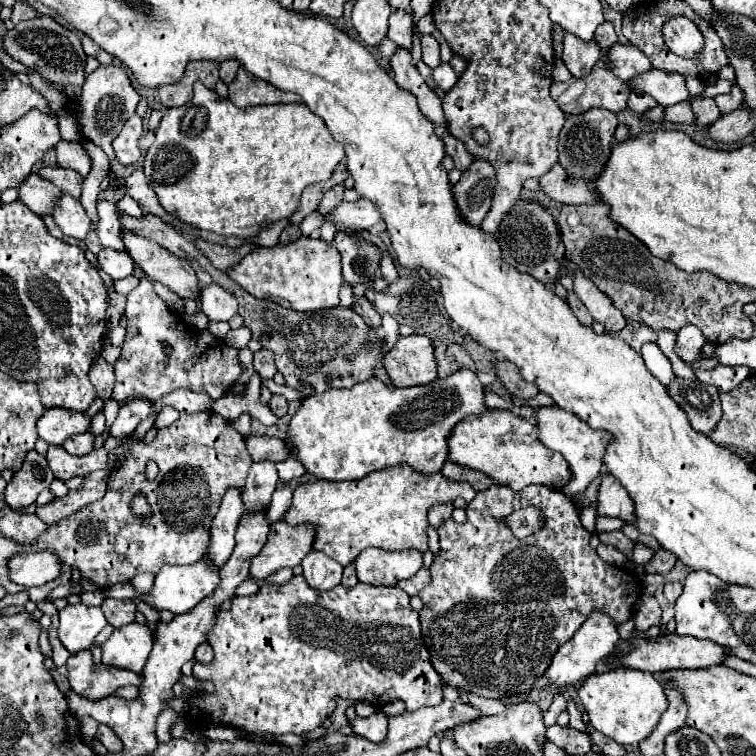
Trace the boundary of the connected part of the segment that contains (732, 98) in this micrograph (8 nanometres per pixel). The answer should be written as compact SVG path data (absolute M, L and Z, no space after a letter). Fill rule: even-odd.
M733 84L731 92L729 94L721 94L721 96L715 96L715 102L719 106L721 112L731 112L731 110L737 110L739 106L743 106L743 90Z

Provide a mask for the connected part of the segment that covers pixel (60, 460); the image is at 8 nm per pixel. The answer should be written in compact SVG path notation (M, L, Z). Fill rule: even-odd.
M49 446L47 462L55 478L69 480L73 476L89 476L93 470L107 468L107 452L101 448L101 450L93 450L87 456L71 456L63 448Z

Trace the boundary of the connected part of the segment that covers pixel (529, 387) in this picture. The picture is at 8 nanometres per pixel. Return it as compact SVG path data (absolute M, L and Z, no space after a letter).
M497 360L493 364L493 370L495 374L499 376L499 380L503 382L503 386L517 398L533 398L537 396L537 388L535 384L531 382L525 382L521 376L519 376L519 370L513 366L513 364L507 364L507 360Z

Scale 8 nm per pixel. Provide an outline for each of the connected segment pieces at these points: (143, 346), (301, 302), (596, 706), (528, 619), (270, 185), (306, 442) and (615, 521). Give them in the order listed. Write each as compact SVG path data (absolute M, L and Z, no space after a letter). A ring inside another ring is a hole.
M143 276L139 286L127 296L125 318L127 336L123 342L123 352L119 364L113 364L117 382L111 398L115 402L121 404L133 398L159 400L177 388L203 392L217 400L233 388L241 372L237 348L215 338L209 330L199 330L193 336L191 328L185 326L179 314L169 310L167 304L153 292L153 284L147 276Z
M301 236L291 244L277 244L273 248L257 248L231 266L227 276L257 298L267 298L283 308L301 312L339 306L339 288L343 284L339 252L331 244L311 236Z
M617 668L587 676L579 688L579 698L589 714L591 726L623 746L637 746L641 740L645 740L655 730L659 718L669 706L659 680L651 672L631 668Z
M493 484L491 488L487 490L481 490L477 492L475 500L471 500L467 504L467 522L465 524L455 524L453 520L445 522L441 528L439 528L439 538L441 538L441 554L433 560L429 572L431 572L431 584L425 586L421 592L419 592L419 598L423 600L423 608L419 612L419 618L421 618L421 630L423 630L423 640L427 644L427 650L431 654L431 664L435 666L435 670L443 676L443 682L445 684L451 684L451 686L457 686L457 688L465 688L467 692L473 692L473 694L479 694L483 698L503 698L503 696L509 696L509 694L517 694L517 690L529 690L541 676L543 672L547 670L547 664L551 660L551 656L555 654L555 648L559 648L559 644L565 644L579 628L581 624L593 614L593 612L603 612L607 616L611 616L615 620L617 626L621 626L623 622L627 622L631 616L633 616L633 606L635 602L641 598L641 586L639 582L623 568L617 568L617 566L611 566L607 562L603 562L597 552L589 546L589 538L591 534L583 528L581 524L581 518L579 518L579 510L577 506L567 500L567 496L563 496L563 492L559 490L553 490L549 486L541 486L541 484L531 484L519 492L511 490L511 488L505 488L501 484ZM527 506L539 506L545 514L545 526L535 532L533 536L529 538L515 538L509 530L505 532L505 516L513 514L515 510L519 508L527 508Z
M195 82L191 102L169 108L163 116L155 132L155 142L145 154L145 174L159 204L181 222L221 236L245 240L257 236L277 220L291 218L299 208L301 192L309 184L329 180L343 158L343 146L331 138L323 120L303 102L237 108L229 98L221 98L201 82Z
M459 370L447 378L437 378L429 386L413 386L413 388L395 388L389 390L381 380L365 380L355 384L353 388L329 388L323 394L309 396L301 402L299 410L293 414L285 444L289 448L289 456L299 460L309 474L327 482L341 480L361 480L373 470L381 470L397 464L411 464L419 472L431 474L439 472L443 462L447 460L447 436L451 428L471 414L485 412L483 404L483 386L471 370Z
M599 518L597 520L597 530L621 530L625 522L621 518Z

